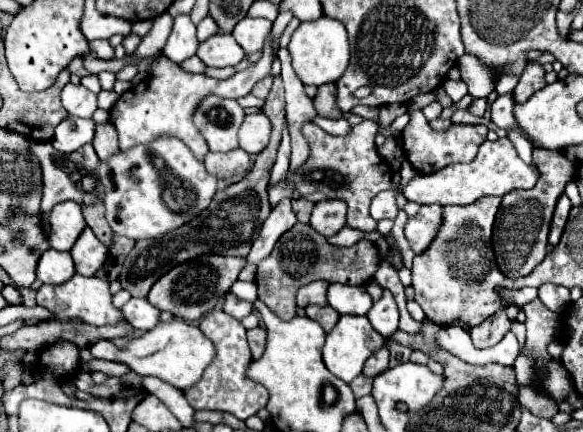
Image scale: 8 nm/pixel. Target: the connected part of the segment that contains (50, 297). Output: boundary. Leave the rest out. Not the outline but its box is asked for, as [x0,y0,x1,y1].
[36,275,126,327]

